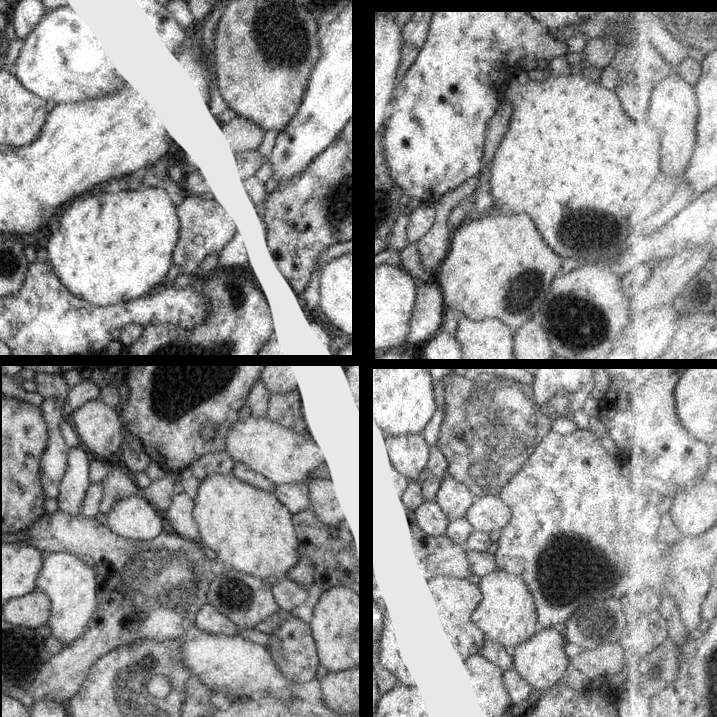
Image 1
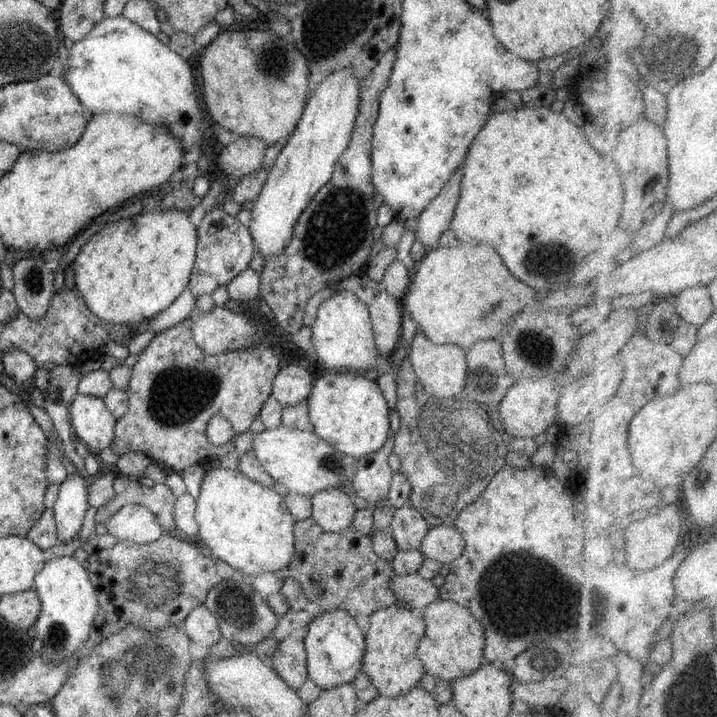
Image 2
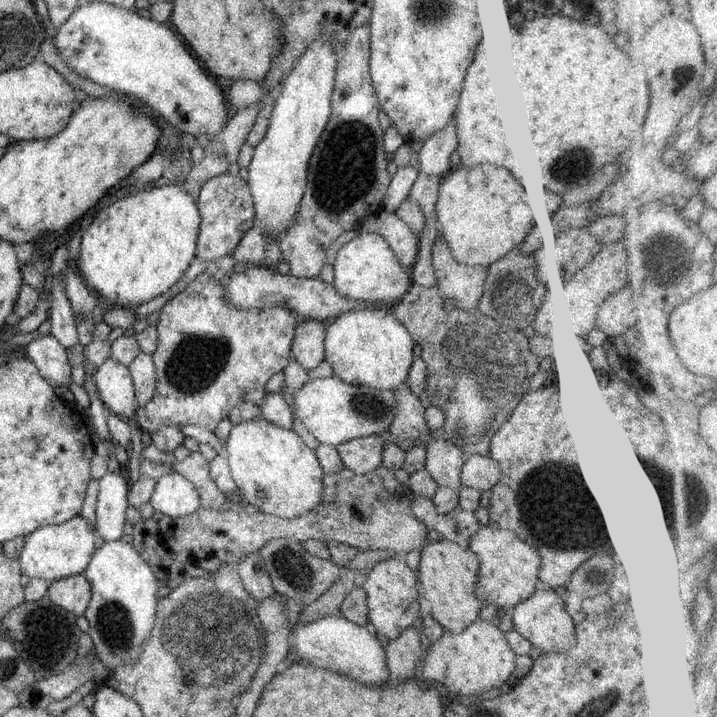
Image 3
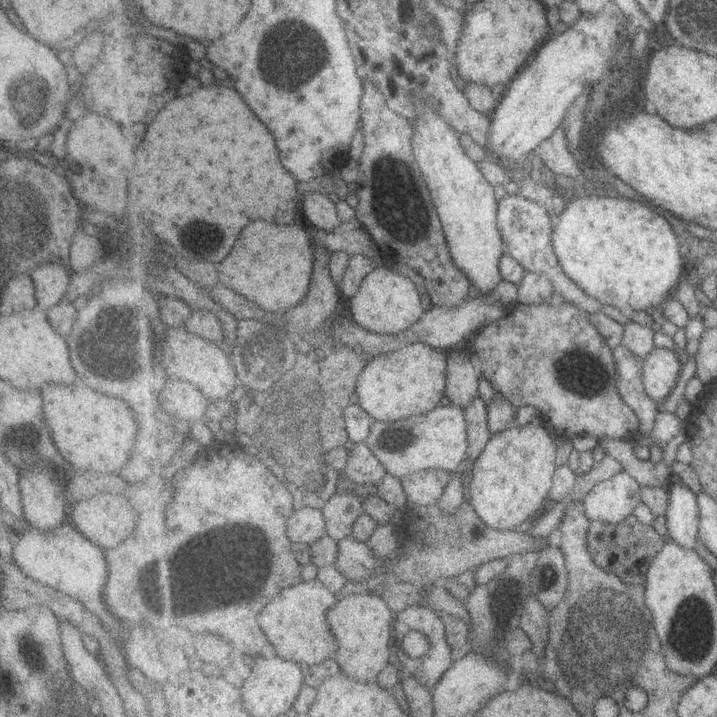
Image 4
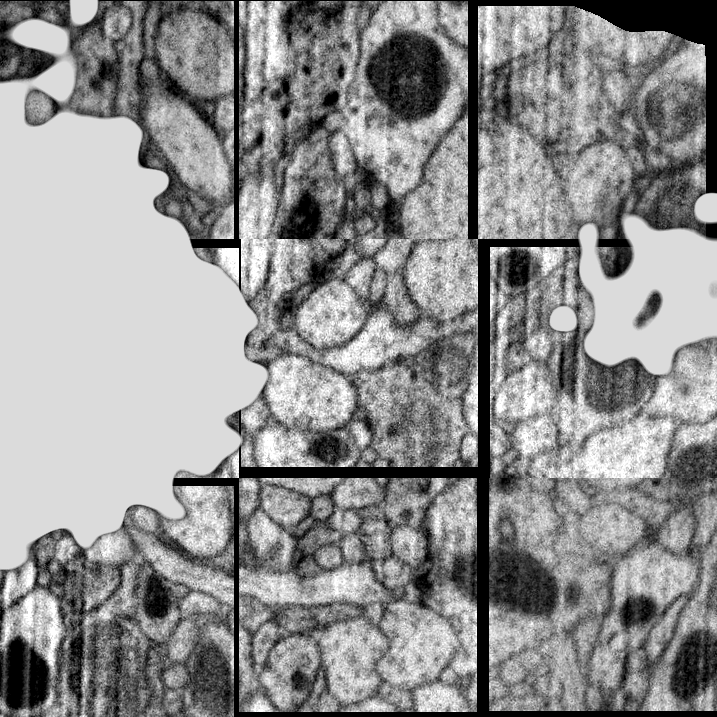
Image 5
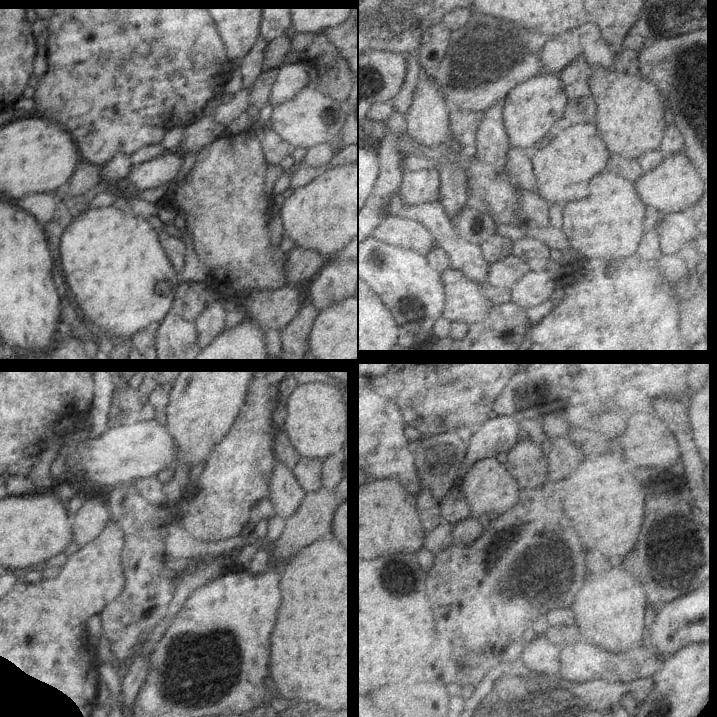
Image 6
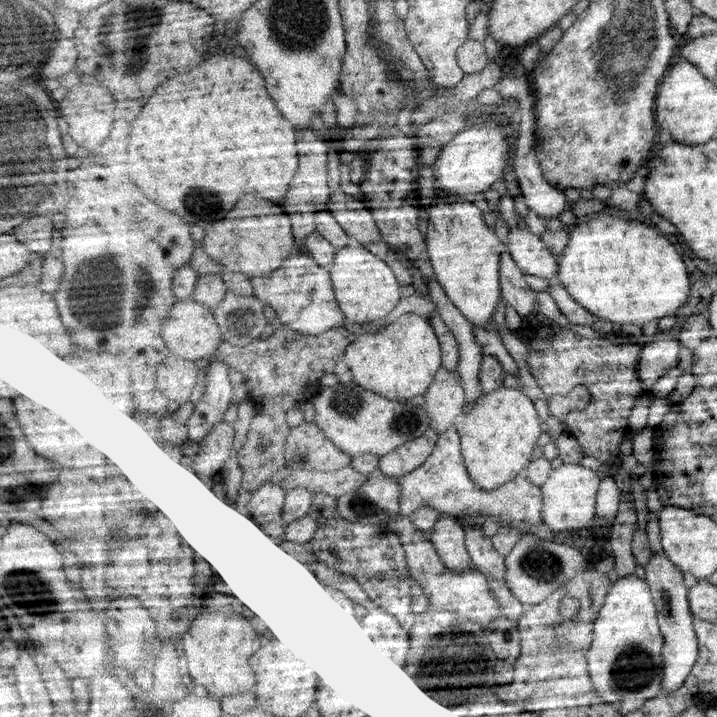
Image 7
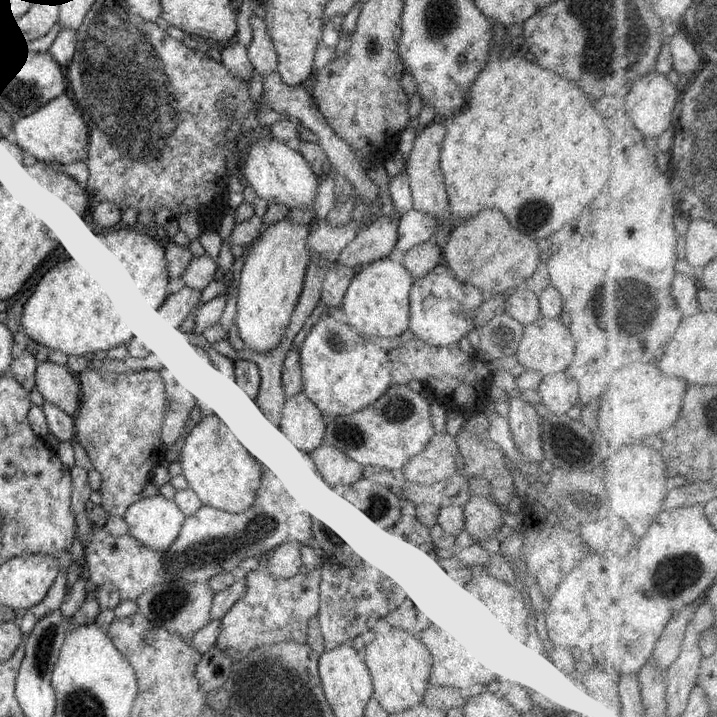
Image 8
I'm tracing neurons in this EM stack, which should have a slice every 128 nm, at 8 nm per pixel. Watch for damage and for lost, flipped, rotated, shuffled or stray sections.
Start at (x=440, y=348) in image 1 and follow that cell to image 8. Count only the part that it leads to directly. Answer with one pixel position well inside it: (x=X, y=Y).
(x=378, y=303)

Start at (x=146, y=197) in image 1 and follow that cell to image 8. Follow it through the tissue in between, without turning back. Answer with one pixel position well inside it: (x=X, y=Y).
(x=98, y=301)

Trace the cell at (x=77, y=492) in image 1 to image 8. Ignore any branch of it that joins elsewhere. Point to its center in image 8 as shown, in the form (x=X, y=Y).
(x=34, y=691)

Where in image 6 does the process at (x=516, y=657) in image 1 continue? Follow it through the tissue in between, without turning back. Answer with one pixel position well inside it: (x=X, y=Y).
(x=675, y=184)

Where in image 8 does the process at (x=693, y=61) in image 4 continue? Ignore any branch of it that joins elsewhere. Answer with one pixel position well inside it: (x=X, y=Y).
(x=56, y=136)

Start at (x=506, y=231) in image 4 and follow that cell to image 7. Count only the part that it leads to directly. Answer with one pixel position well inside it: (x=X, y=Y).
(x=532, y=258)

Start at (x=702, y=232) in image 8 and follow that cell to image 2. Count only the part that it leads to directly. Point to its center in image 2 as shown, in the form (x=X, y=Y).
(x=696, y=305)

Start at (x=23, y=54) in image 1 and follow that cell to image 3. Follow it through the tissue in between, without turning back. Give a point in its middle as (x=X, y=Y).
(x=110, y=46)

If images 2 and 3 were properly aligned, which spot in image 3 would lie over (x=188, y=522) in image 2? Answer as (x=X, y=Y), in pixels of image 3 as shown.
(x=225, y=482)

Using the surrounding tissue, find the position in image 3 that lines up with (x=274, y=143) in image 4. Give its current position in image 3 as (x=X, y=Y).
(x=461, y=89)

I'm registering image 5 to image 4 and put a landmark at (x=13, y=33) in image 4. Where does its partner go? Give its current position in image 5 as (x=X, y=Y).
(x=686, y=59)

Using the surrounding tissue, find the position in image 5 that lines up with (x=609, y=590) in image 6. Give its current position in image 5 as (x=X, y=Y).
(x=677, y=404)

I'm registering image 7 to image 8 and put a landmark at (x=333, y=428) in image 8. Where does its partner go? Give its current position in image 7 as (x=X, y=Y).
(x=412, y=415)

